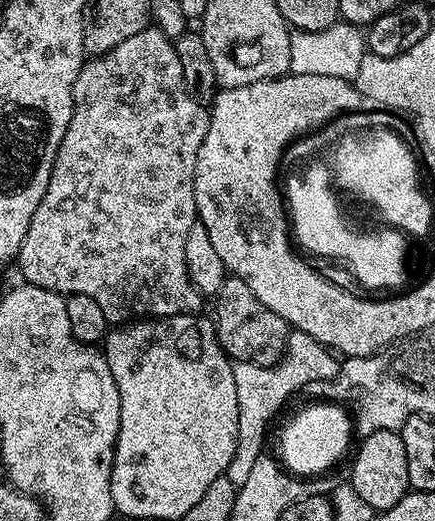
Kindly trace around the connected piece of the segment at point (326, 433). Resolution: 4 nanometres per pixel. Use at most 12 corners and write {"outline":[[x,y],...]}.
{"outline":[[337,402],[299,409],[279,434],[290,475],[317,476],[355,429]]}

